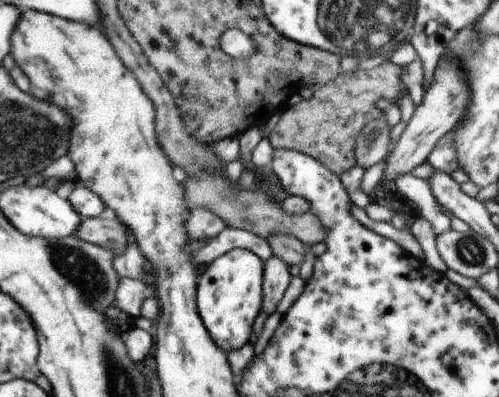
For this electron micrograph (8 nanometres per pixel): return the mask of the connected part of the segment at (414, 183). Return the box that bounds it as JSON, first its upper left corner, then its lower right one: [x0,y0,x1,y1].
[393,174,449,236]

